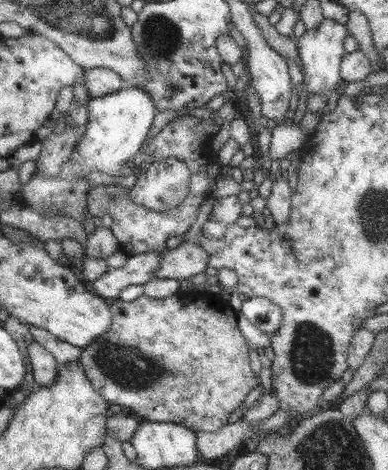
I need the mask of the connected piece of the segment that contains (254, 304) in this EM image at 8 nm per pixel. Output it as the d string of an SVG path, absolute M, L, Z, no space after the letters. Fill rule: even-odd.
M259 296L242 302L239 312L255 329L269 334L276 333L284 322L280 307L269 299Z

